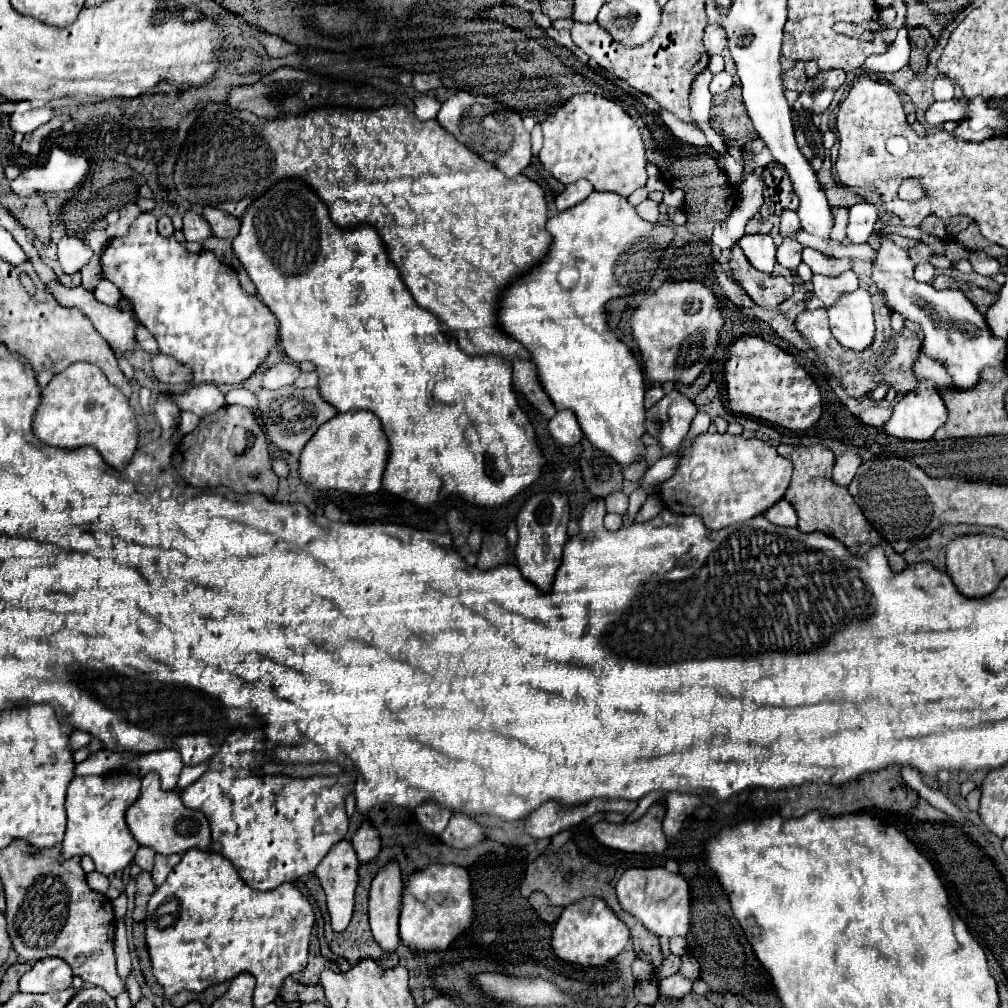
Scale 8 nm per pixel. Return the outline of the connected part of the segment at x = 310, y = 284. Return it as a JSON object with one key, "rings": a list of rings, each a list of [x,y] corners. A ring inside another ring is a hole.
{"rings":[[[280,179],[278,183],[274,183],[264,195],[252,201],[252,205],[240,217],[240,221],[242,221],[242,227],[238,237],[234,239],[234,253],[238,255],[252,283],[256,285],[256,291],[262,303],[276,315],[280,323],[280,339],[282,339],[284,353],[292,361],[312,361],[318,367],[318,377],[320,377],[318,389],[322,397],[330,405],[334,405],[340,413],[346,413],[346,409],[362,409],[378,415],[382,429],[390,441],[390,459],[384,473],[384,489],[420,507],[434,507],[440,495],[462,495],[464,499],[476,505],[494,507],[494,505],[506,503],[508,499],[512,499],[516,493],[520,493],[524,487],[528,487],[538,479],[544,459],[538,449],[534,429],[526,413],[520,409],[518,399],[512,391],[512,365],[502,361],[500,357],[492,357],[492,355],[470,357],[464,351],[460,351],[460,347],[454,343],[454,337],[448,335],[448,329],[444,329],[444,325],[440,325],[440,321],[432,313],[416,305],[412,293],[408,291],[406,283],[400,277],[398,267],[392,263],[388,249],[384,247],[384,241],[380,239],[378,231],[372,225],[362,223],[352,229],[342,229],[334,225],[326,203],[318,197],[314,189],[310,189],[300,179]]]}

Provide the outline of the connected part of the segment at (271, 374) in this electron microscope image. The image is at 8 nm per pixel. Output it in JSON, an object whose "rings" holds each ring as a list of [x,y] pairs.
{"rings":[[[280,363],[276,367],[270,367],[266,373],[264,373],[264,379],[262,379],[262,385],[266,389],[280,389],[284,385],[294,385],[294,381],[302,375],[302,369],[300,365],[296,363]]]}

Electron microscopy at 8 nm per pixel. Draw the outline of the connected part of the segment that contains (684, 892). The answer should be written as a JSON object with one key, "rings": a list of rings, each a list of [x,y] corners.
{"rings":[[[664,867],[626,869],[616,883],[616,895],[622,909],[634,915],[648,931],[652,931],[658,937],[684,937],[690,929],[690,886],[682,875],[674,875]]]}

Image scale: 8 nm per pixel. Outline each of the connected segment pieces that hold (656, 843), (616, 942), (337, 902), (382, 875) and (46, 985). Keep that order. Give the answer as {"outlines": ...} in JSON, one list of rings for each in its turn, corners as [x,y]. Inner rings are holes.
{"outlines":[[[[654,803],[646,815],[634,823],[606,823],[600,821],[592,827],[594,837],[616,851],[626,853],[662,853],[668,843],[662,833],[662,819],[664,819],[664,807]]],[[[598,897],[580,899],[580,901],[568,905],[562,911],[562,915],[556,921],[554,931],[552,931],[554,953],[564,961],[576,963],[582,967],[602,967],[602,965],[610,963],[612,959],[616,959],[622,953],[622,949],[626,947],[628,941],[630,941],[628,927]]],[[[348,841],[332,845],[328,855],[316,867],[316,877],[326,893],[332,929],[342,931],[350,923],[358,883],[358,859],[354,847]]],[[[390,863],[372,881],[368,899],[372,935],[376,943],[388,953],[394,953],[400,947],[400,935],[398,935],[398,921],[402,909],[400,897],[402,897],[400,869],[396,863]]],[[[40,959],[20,979],[22,993],[50,993],[72,987],[72,969],[60,959]]]]}

